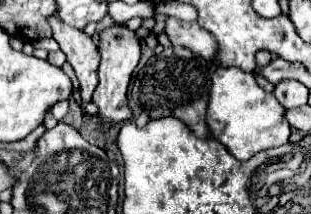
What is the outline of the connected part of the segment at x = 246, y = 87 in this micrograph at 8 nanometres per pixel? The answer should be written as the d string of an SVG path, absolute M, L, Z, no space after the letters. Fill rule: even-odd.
M215 68L213 72L213 84L211 84L211 92L209 92L209 104L207 104L207 124L211 128L211 136L215 140L219 140L225 148L229 148L229 152L239 158L239 160L249 160L251 156L255 156L261 150L269 150L269 148L277 148L289 142L289 134L291 128L289 124L285 124L285 108L277 102L277 98L269 92L265 92L263 88L257 86L255 76L249 72L241 72L241 68Z

